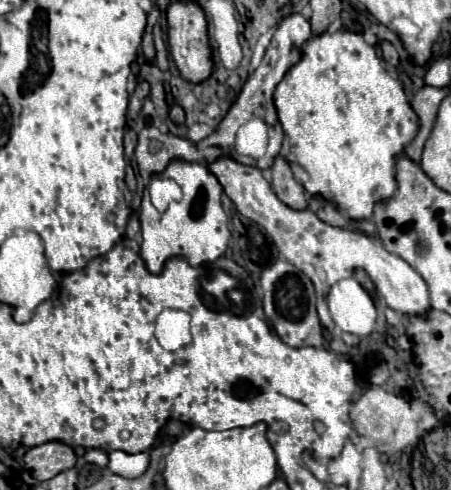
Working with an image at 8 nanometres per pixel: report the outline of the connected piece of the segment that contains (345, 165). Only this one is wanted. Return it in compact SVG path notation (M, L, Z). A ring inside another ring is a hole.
M346 29L312 35L300 51L300 61L278 83L274 107L290 141L292 155L310 175L304 183L306 193L336 205L352 221L374 221L376 203L390 199L398 189L394 173L396 159L420 129L418 115L410 107L402 83L390 77L378 47L366 43L362 33Z

